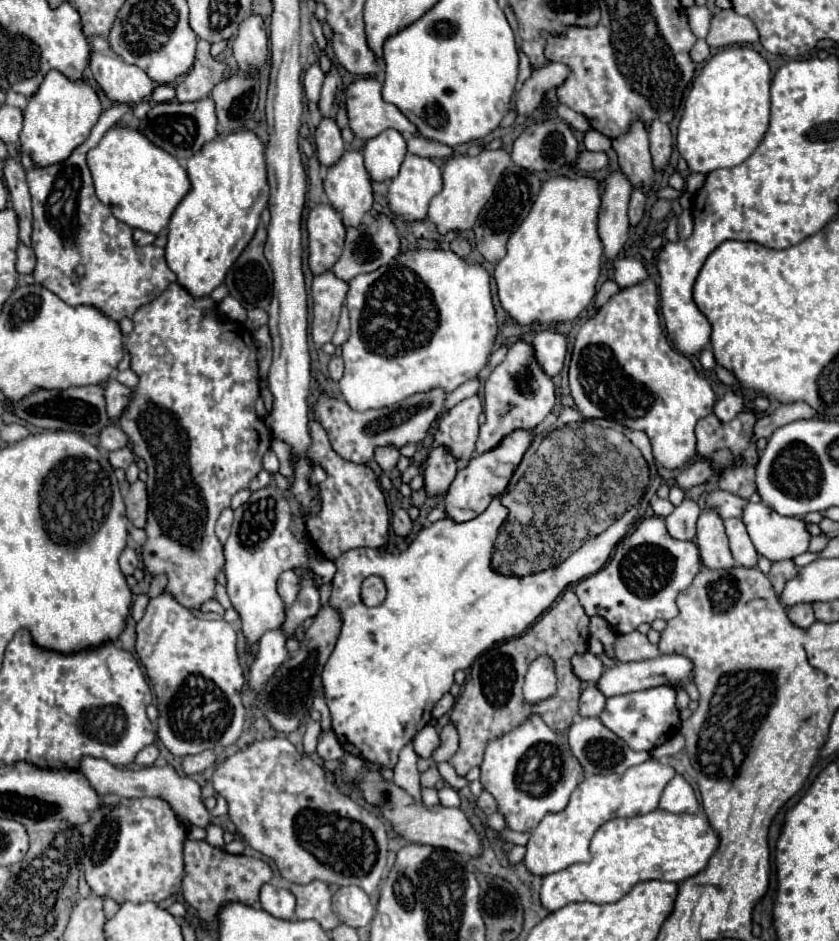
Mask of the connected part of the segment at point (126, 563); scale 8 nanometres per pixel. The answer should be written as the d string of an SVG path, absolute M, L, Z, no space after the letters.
M126 546L120 554L120 568L124 574L132 574L138 568L138 554L132 546Z

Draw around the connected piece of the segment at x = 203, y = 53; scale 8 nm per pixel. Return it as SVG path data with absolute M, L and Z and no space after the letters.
M198 40L198 48L196 48L196 62L192 66L192 70L184 76L184 80L176 86L176 98L180 102L196 102L202 98L208 98L212 88L222 82L222 78L230 78L230 74L234 74L236 68L214 60L210 56L210 44L204 40Z

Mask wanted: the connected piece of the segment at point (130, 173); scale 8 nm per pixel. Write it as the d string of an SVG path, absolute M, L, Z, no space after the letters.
M114 126L108 130L100 144L88 152L88 164L96 196L130 228L160 234L168 226L178 202L190 192L190 180L180 162L134 128Z

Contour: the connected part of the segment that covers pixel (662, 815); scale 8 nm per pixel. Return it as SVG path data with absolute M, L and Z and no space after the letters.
M656 808L648 814L614 818L602 824L590 842L590 852L590 862L578 862L544 876L540 890L544 908L554 912L570 902L616 902L634 884L644 880L668 880L680 884L708 866L710 858L718 852L718 834L714 834L710 822L700 814L672 814Z

